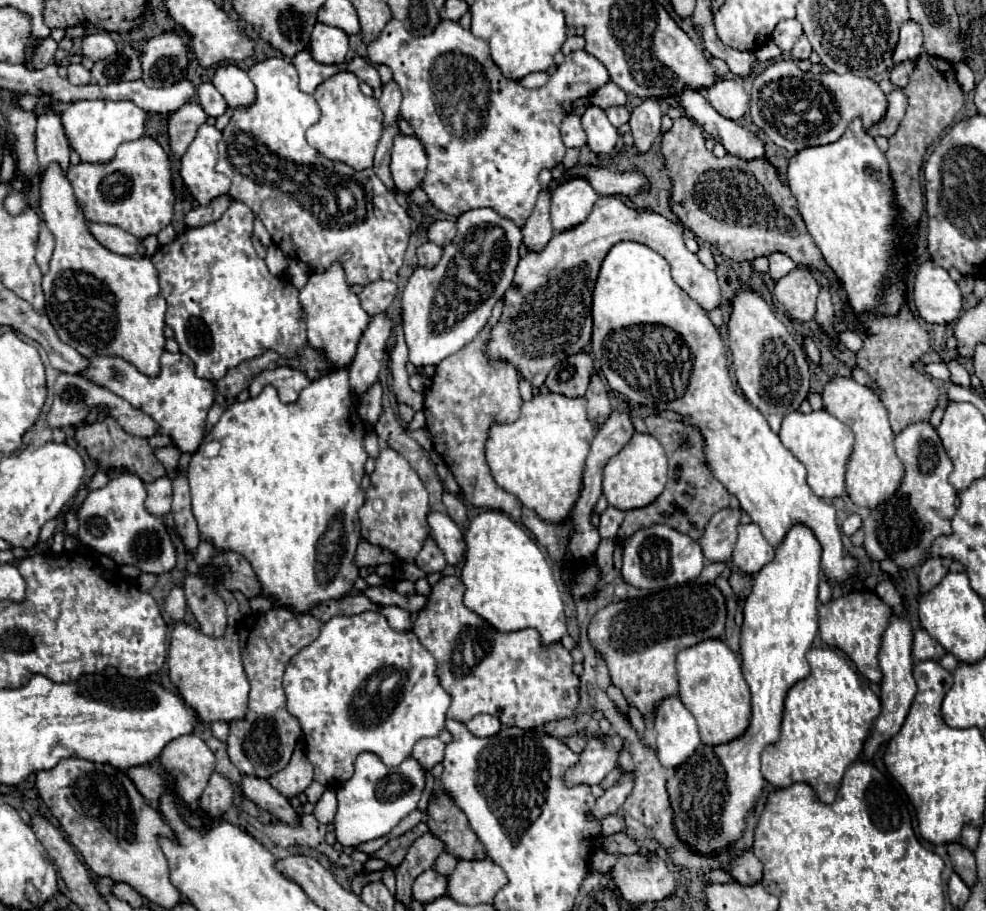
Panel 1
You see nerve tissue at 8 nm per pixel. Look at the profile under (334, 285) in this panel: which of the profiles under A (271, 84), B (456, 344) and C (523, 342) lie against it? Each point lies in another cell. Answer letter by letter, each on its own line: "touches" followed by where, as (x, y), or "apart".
A: touches (331, 266)
B: apart
C: apart

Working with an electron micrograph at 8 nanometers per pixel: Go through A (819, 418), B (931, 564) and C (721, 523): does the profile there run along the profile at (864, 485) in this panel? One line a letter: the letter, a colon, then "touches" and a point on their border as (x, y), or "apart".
A: touches (852, 446)
B: apart
C: apart

